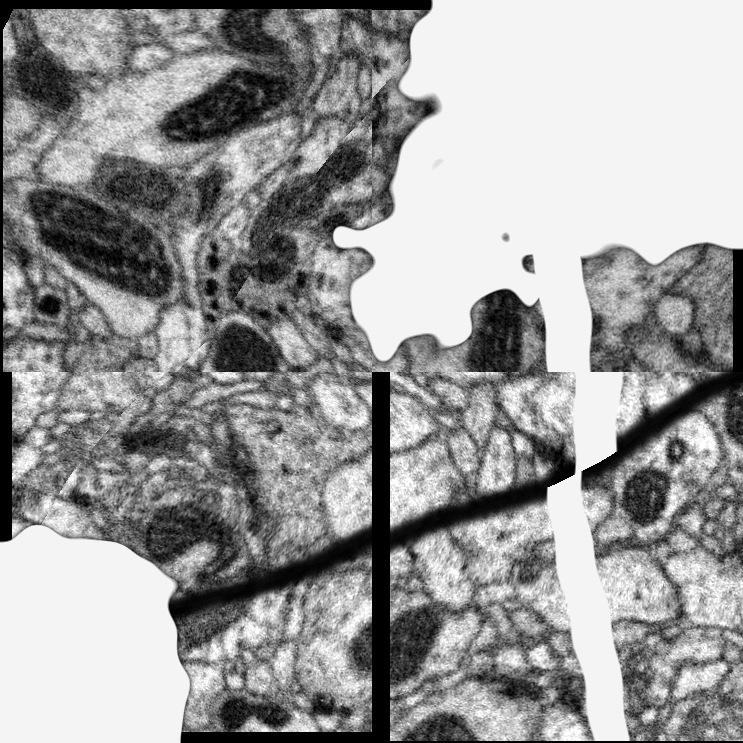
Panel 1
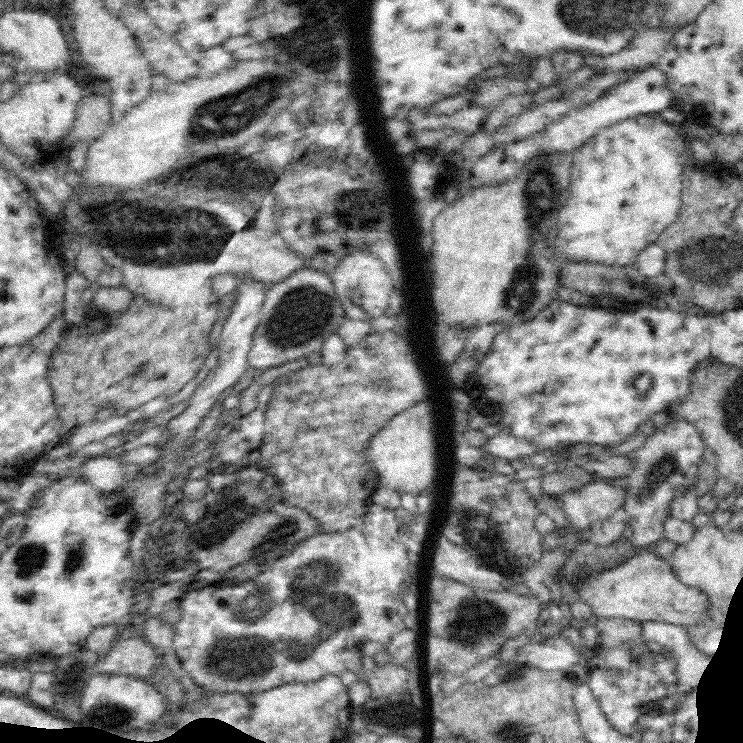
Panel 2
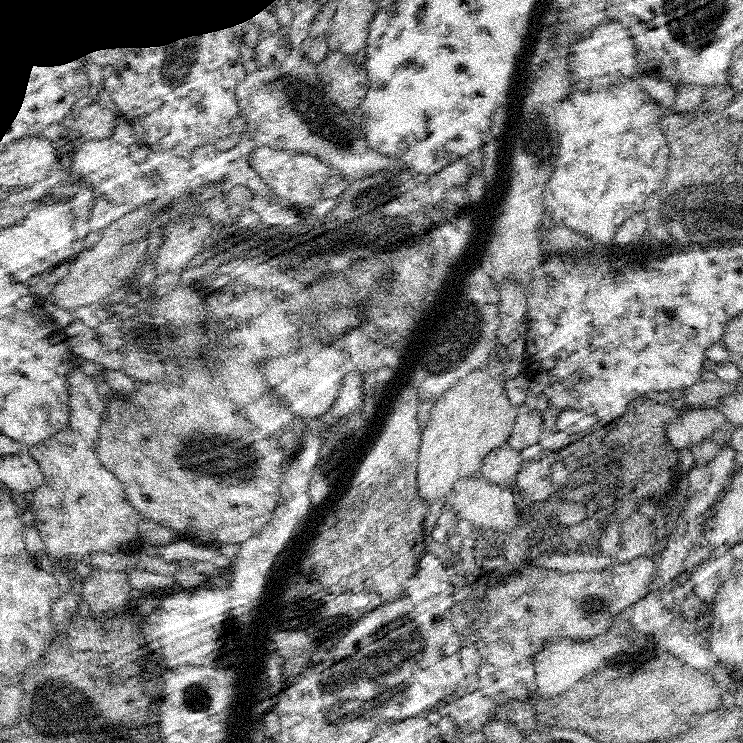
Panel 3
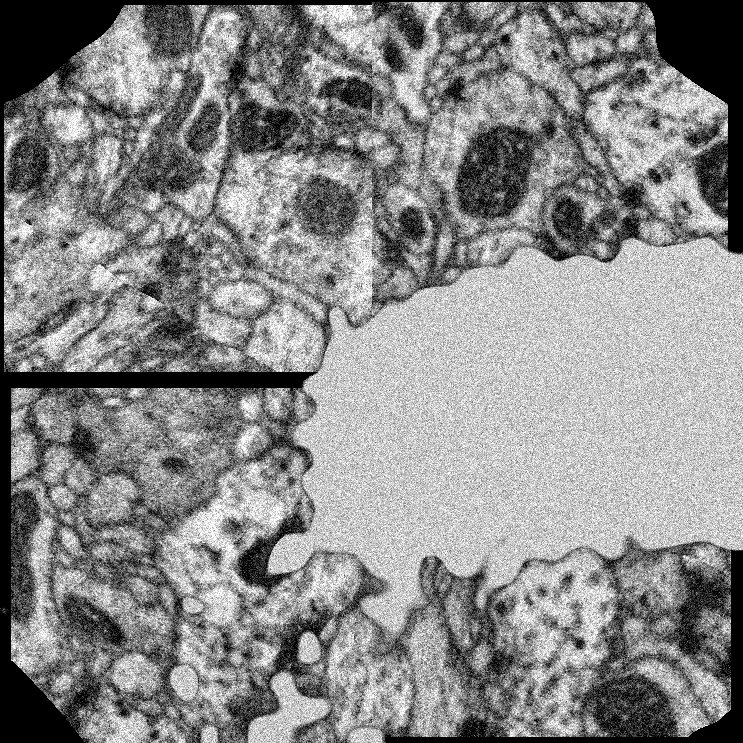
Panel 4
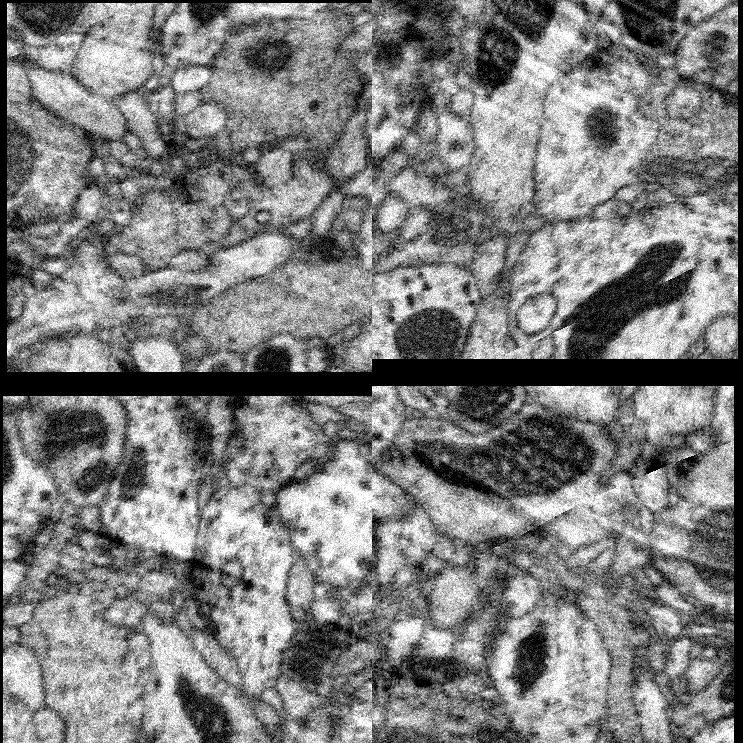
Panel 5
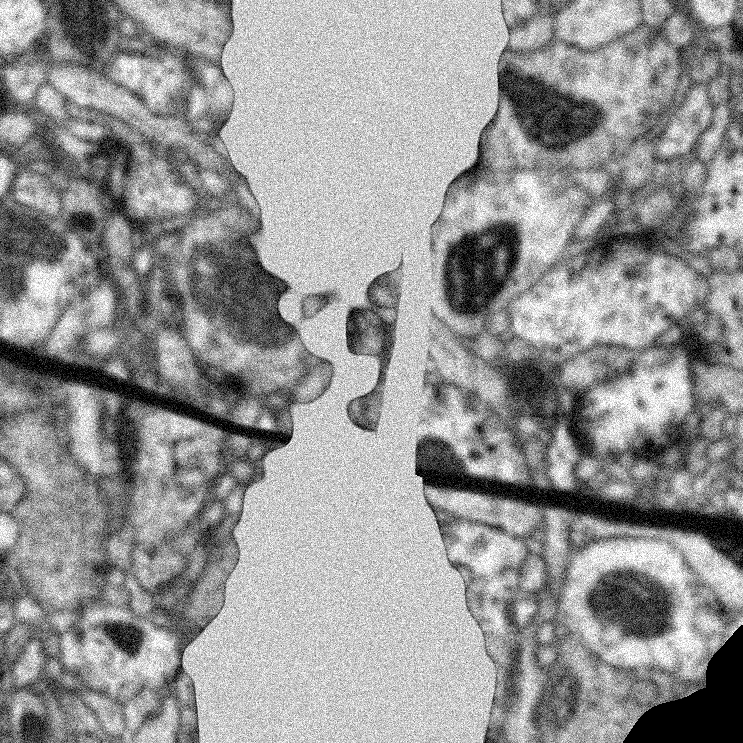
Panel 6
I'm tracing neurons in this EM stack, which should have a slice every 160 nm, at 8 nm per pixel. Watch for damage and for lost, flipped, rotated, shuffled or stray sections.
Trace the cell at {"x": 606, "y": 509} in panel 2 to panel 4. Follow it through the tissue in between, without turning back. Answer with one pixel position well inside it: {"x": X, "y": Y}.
{"x": 108, "y": 507}

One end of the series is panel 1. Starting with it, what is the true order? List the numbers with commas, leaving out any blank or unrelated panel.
1, 2, 3, 4, 5, 6

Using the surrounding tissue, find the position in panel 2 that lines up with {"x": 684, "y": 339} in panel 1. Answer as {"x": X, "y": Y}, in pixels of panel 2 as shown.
{"x": 661, "y": 280}

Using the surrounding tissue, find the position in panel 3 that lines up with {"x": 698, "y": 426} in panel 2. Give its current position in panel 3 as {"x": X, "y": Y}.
{"x": 732, "y": 350}

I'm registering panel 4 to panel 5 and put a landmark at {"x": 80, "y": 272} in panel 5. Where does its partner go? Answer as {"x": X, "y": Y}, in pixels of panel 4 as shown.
{"x": 195, "y": 168}

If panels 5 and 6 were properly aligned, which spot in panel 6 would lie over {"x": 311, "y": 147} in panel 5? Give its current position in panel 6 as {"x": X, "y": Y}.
{"x": 182, "y": 573}

